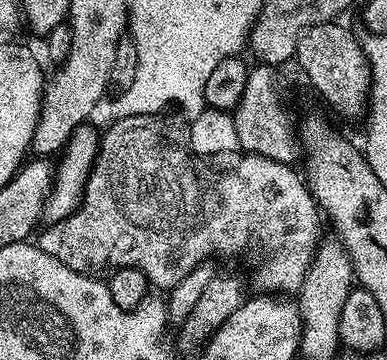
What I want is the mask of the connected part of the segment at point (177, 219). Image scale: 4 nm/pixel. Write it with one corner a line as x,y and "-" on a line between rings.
140,114
116,119
112,123
114,126
100,135
97,159
81,191
77,209
60,222
46,225
46,230
36,235
35,245
47,252
47,256
55,256
59,264
67,264
67,268
80,274
97,276
100,270
112,272
126,266
139,268
154,287
172,288
196,266
209,260
216,250
221,254
233,254
243,249
249,242
249,226
253,226
254,240
269,253
257,270
257,286
261,289
258,291
300,291
319,245
319,207
309,193
306,179
302,175
300,178
290,163
276,162
258,154
241,156
233,166
233,174
200,178
186,135
182,131
180,134
176,124
165,117

